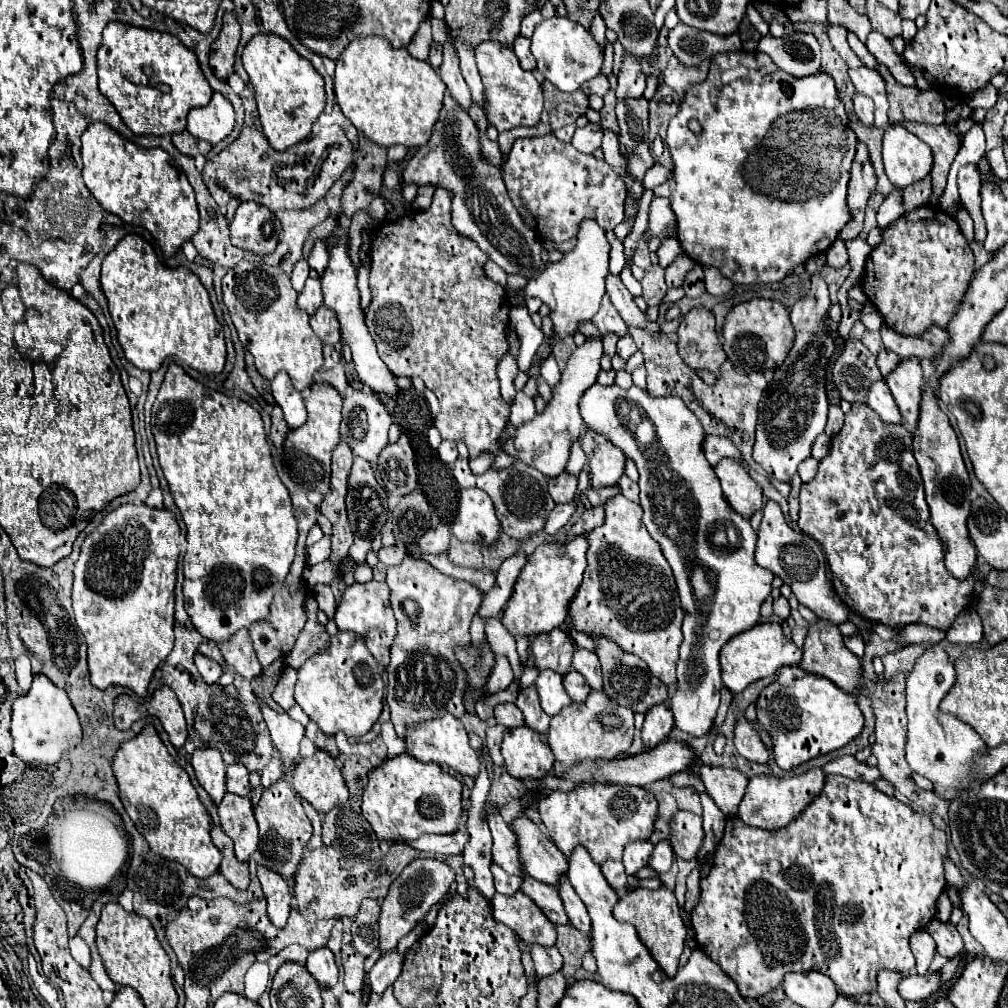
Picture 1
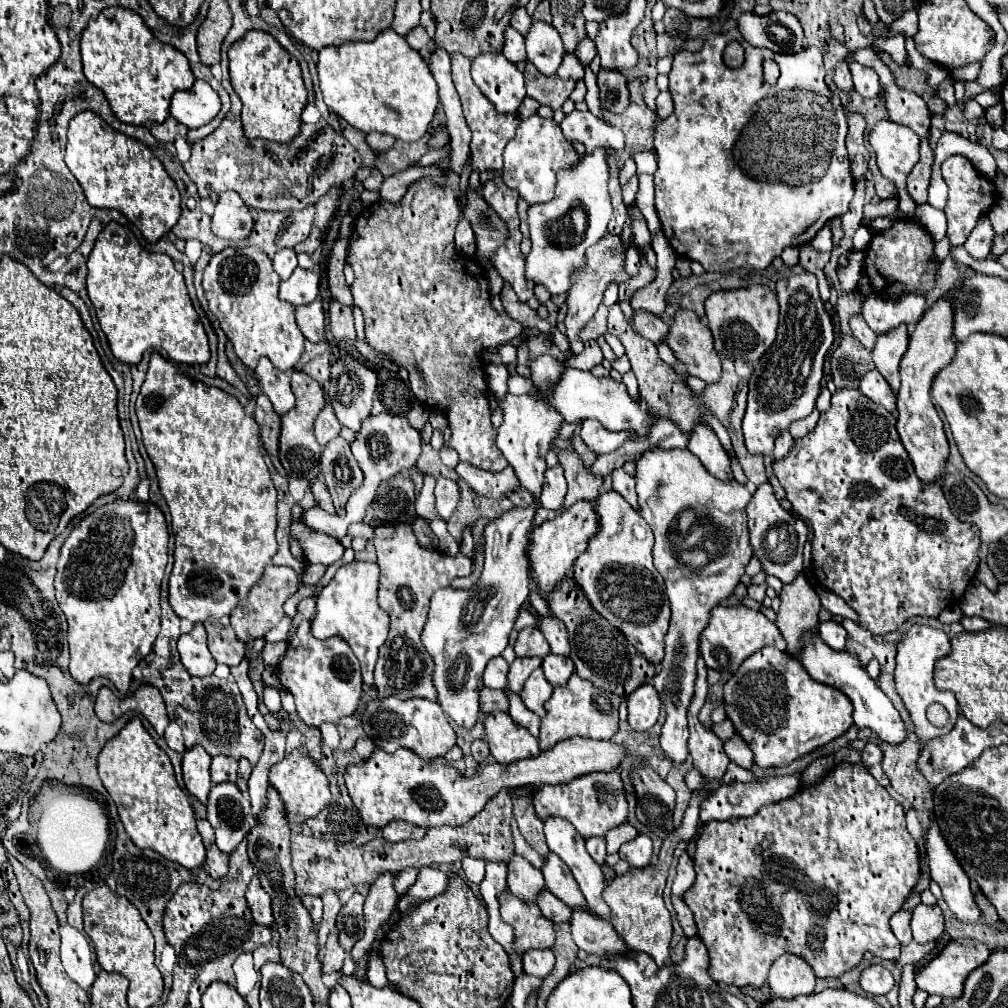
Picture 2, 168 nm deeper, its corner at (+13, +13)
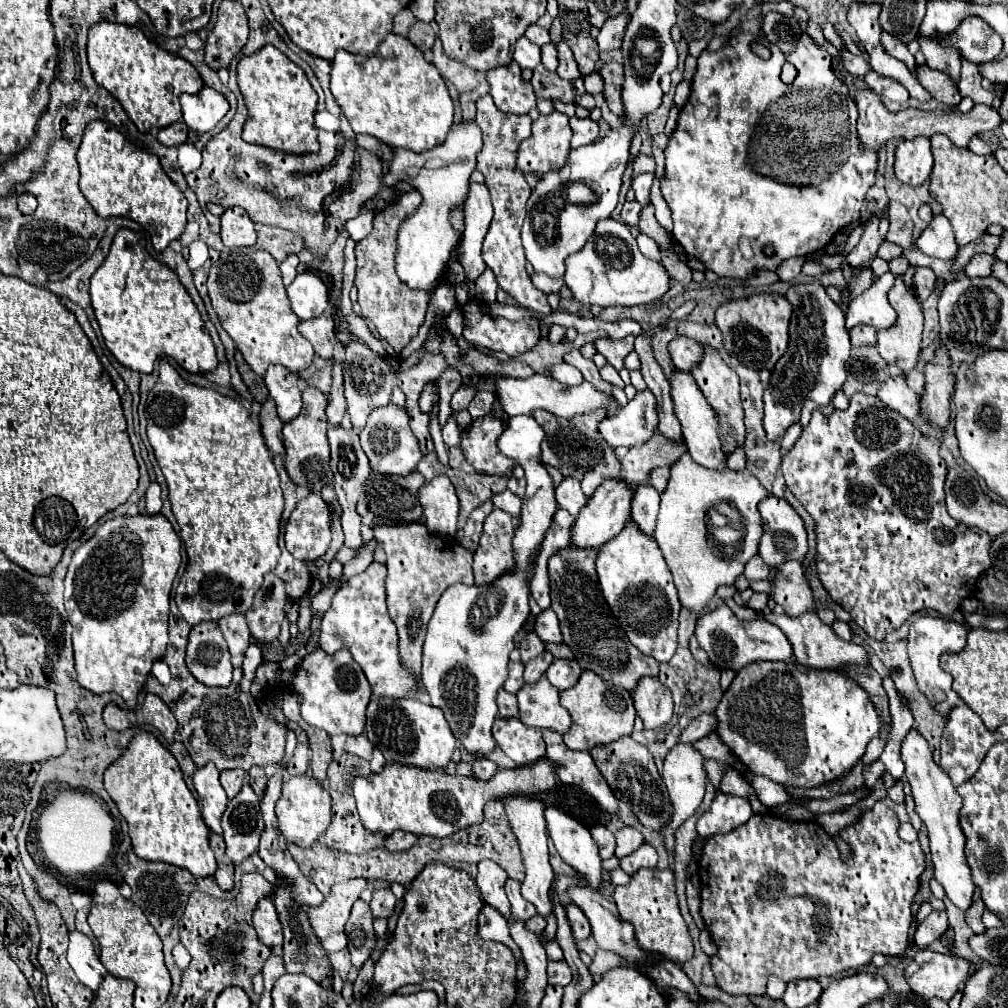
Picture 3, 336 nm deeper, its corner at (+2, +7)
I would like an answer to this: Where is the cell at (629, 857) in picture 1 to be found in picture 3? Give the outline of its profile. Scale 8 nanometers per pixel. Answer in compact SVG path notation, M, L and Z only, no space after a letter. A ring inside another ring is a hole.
M631 826L619 828L615 832L615 838L617 838L617 850L615 850L617 858L623 858L623 856L635 852L645 842L643 836L641 836L641 832L635 830L635 828L631 828Z

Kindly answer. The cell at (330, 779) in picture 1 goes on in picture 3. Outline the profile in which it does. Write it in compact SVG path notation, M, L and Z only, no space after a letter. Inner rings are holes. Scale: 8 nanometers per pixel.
M291 776L283 782L283 794L275 806L279 830L285 836L287 842L293 842L301 848L309 848L319 840L319 836L325 834L329 822L331 822L331 796L315 778L307 776Z

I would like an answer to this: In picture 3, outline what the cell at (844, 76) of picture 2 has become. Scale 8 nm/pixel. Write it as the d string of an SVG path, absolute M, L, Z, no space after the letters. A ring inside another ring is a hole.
M841 52L841 62L843 62L843 66L853 74L853 76L865 76L869 70L871 70L871 66L867 64L867 60L863 58L863 56L855 56L855 54L851 54L851 52Z

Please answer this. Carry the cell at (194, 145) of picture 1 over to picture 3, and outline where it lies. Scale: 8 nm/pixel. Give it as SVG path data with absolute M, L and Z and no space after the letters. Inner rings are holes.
M175 122L167 128L161 128L157 132L157 140L163 146L181 146L183 142L187 142L187 126L183 122Z

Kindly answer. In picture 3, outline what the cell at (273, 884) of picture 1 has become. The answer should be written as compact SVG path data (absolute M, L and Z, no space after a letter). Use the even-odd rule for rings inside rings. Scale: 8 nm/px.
M263 898L253 914L253 926L263 944L269 948L281 948L283 942L283 928L277 918L277 910L271 898Z

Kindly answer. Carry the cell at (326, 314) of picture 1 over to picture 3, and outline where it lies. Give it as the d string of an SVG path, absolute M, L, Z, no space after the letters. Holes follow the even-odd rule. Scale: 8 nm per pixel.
M323 314L319 318L311 318L311 320L305 320L305 322L299 322L301 336L305 336L313 344L315 352L325 360L333 358L333 348L337 344L333 328L335 328L335 324L333 324L333 316L331 314Z

